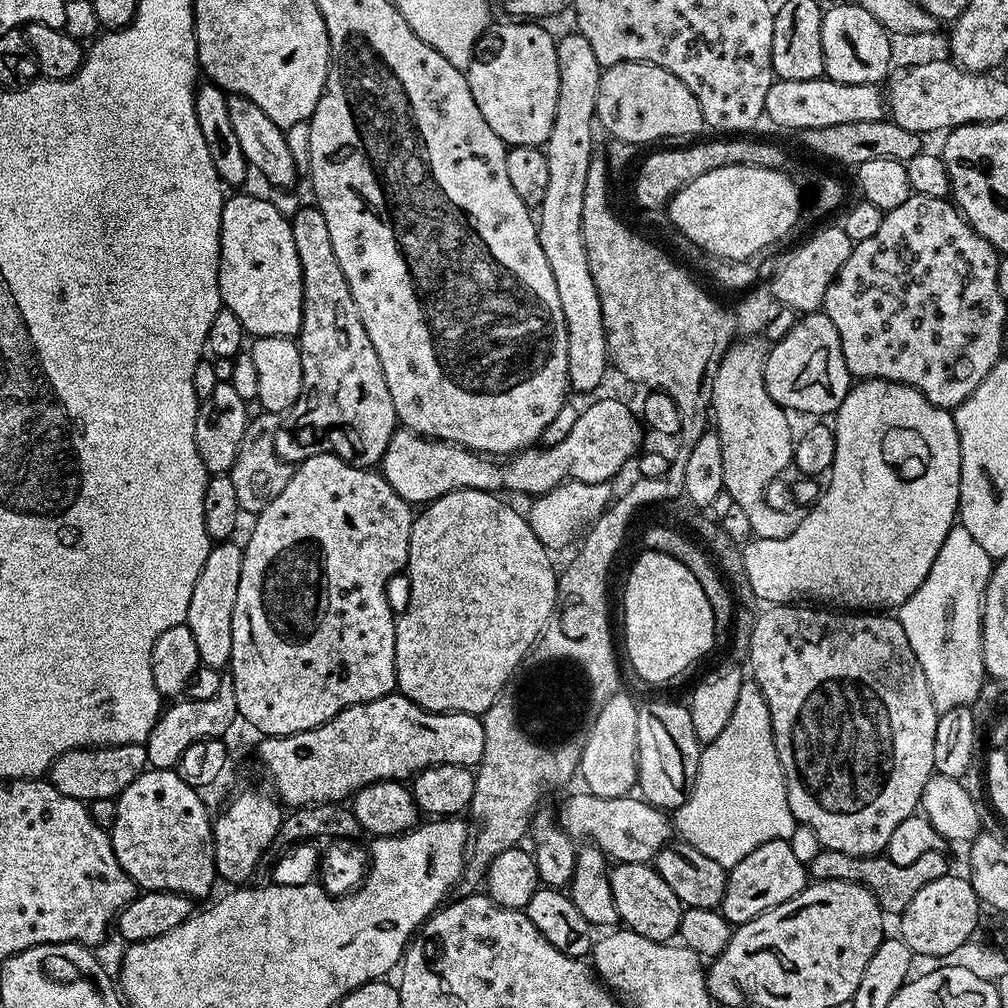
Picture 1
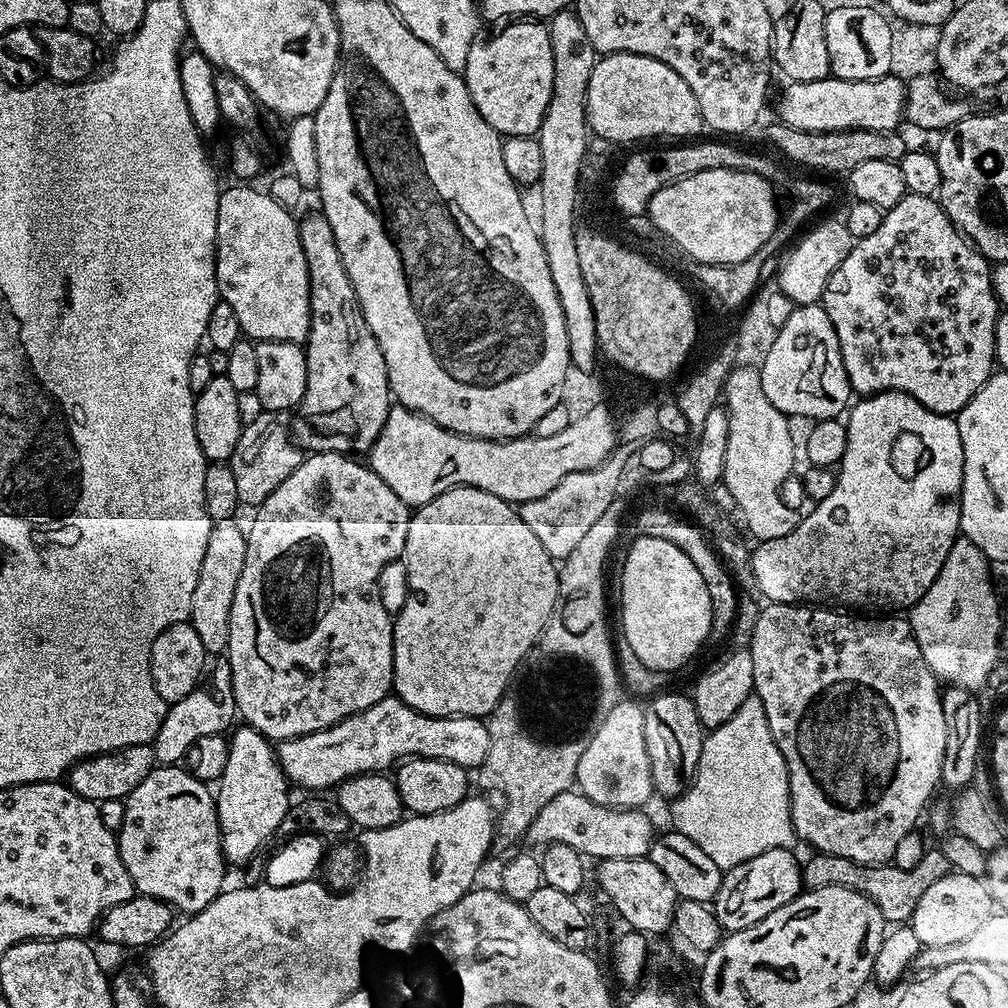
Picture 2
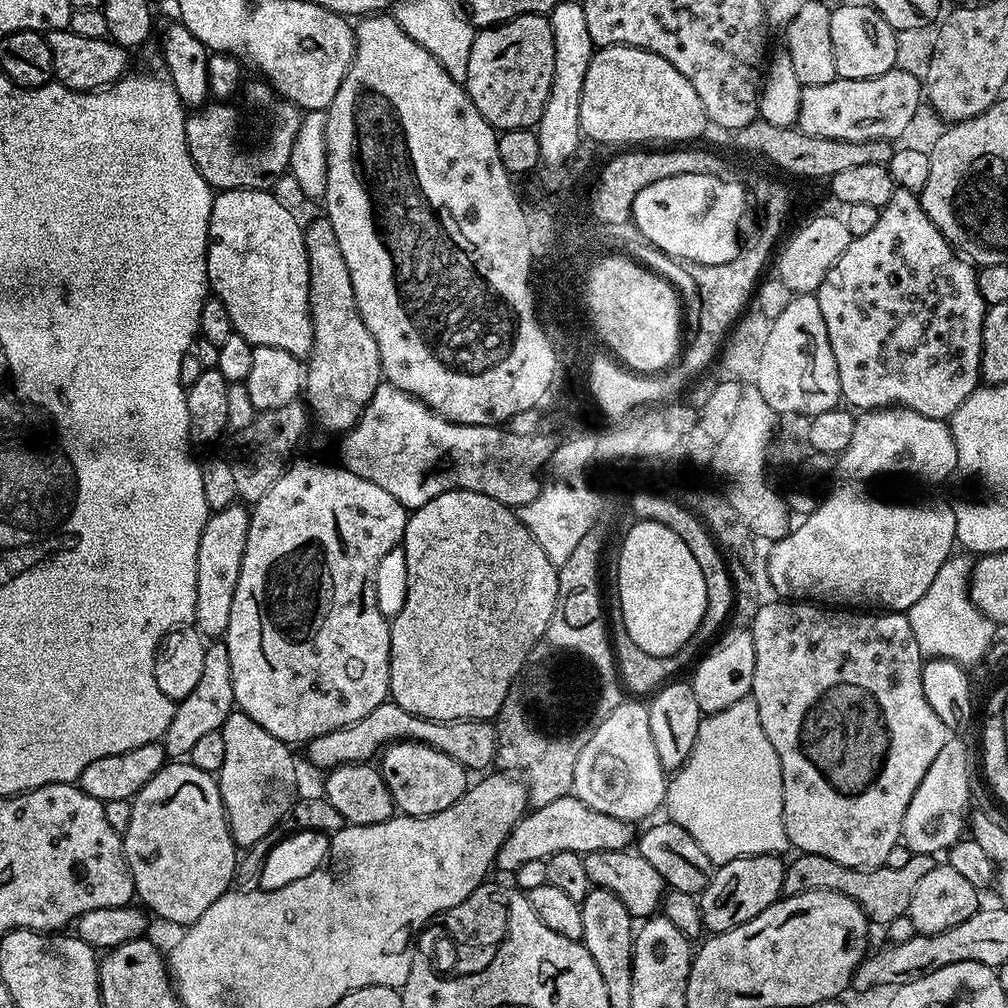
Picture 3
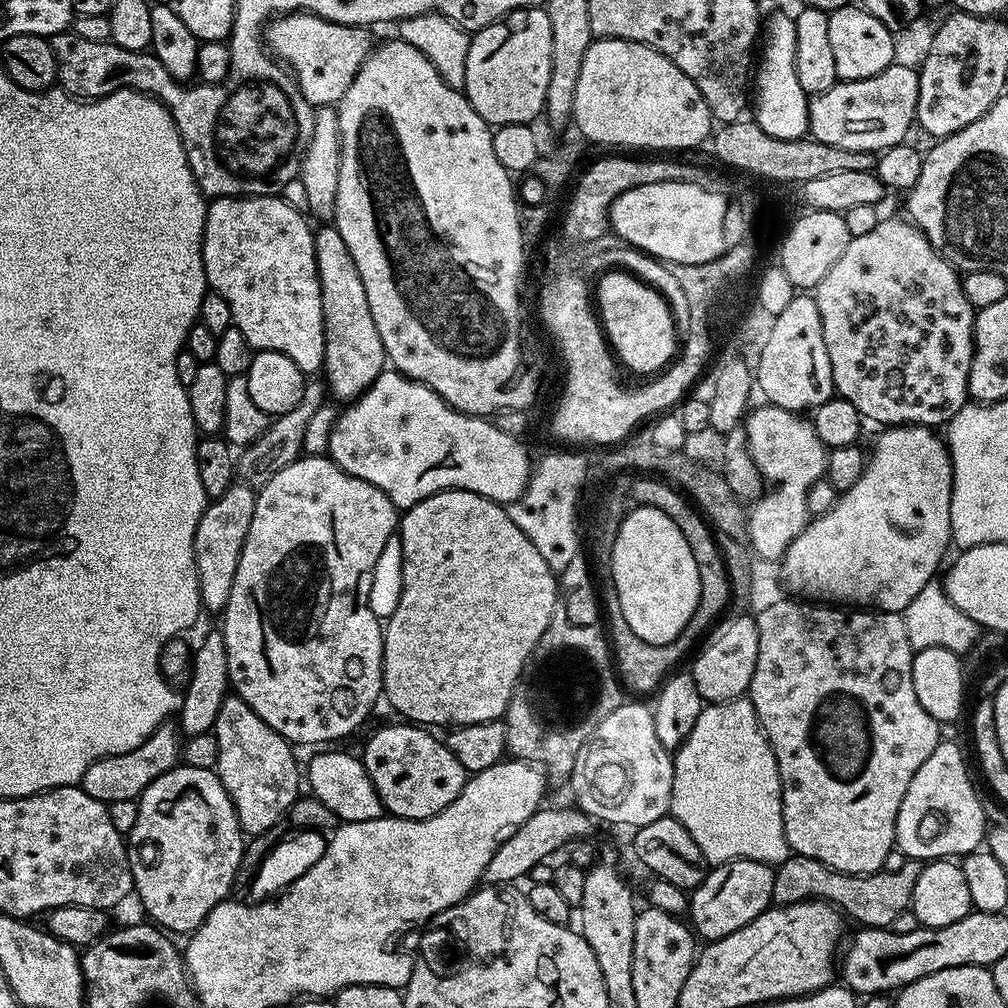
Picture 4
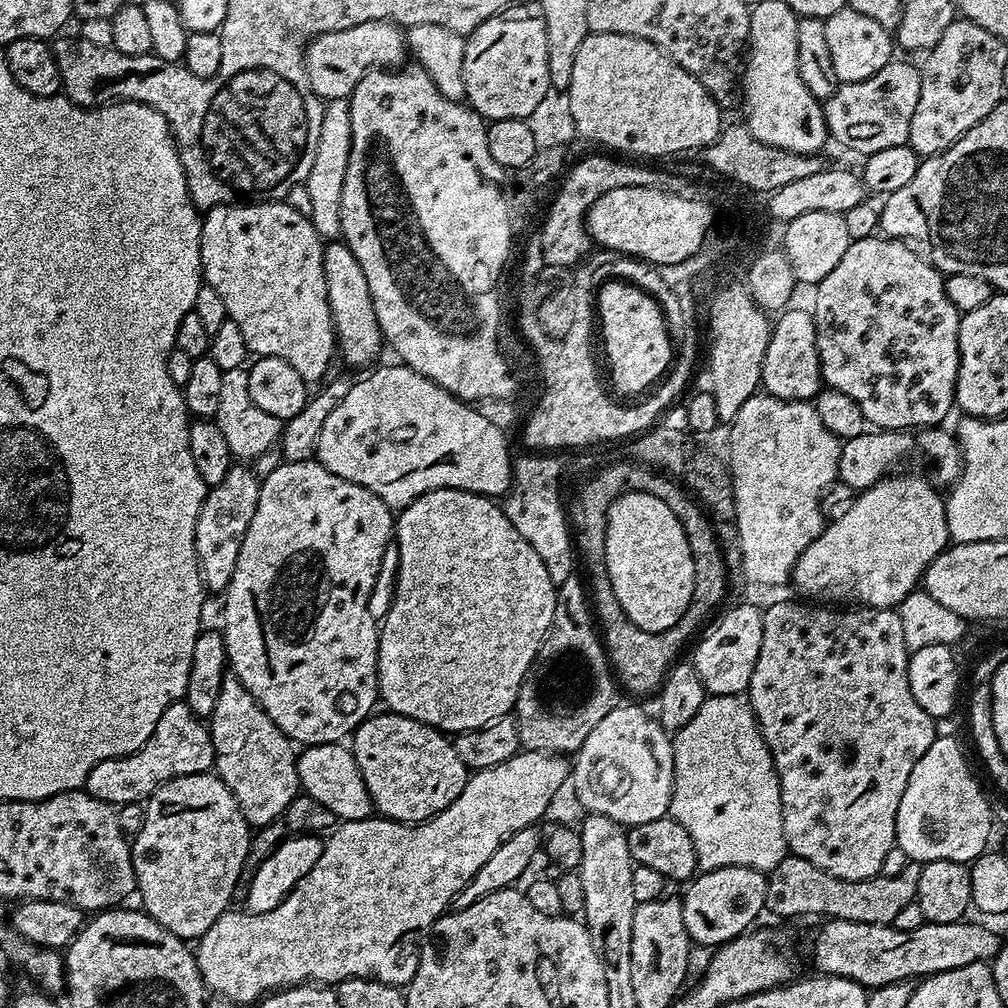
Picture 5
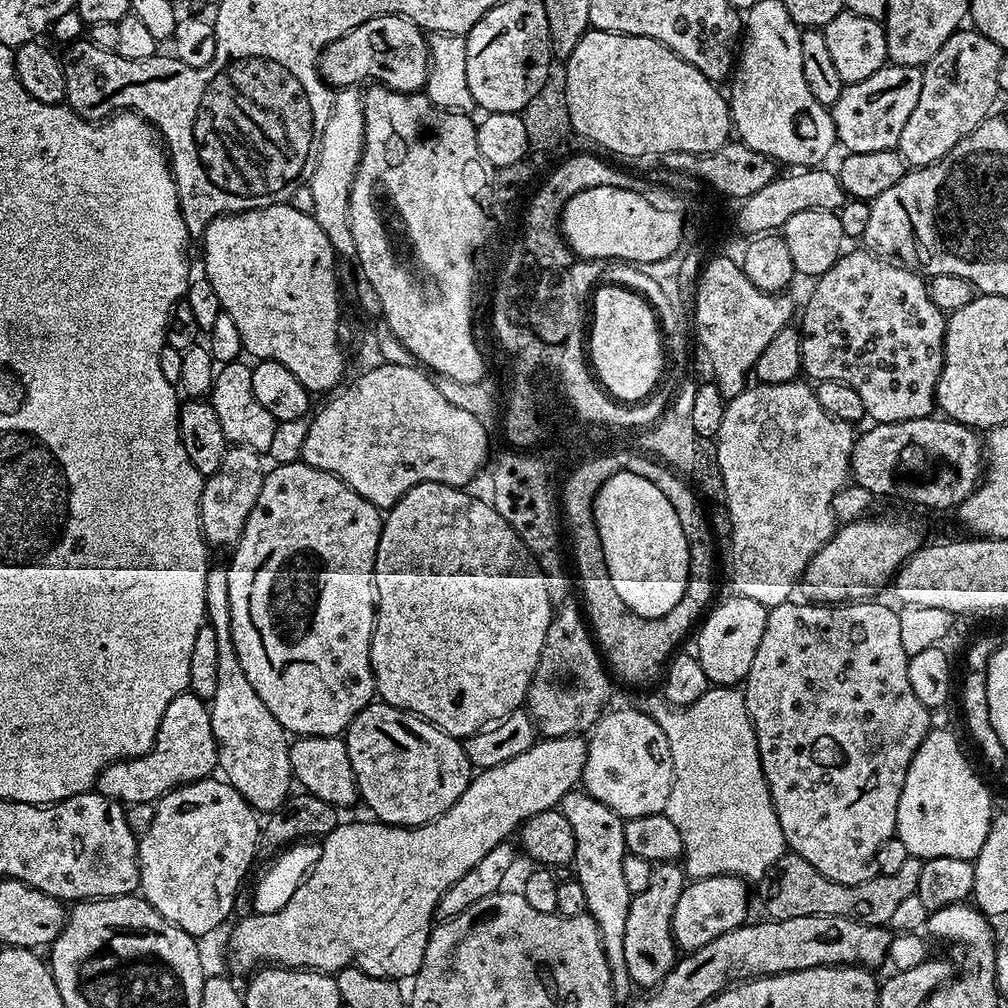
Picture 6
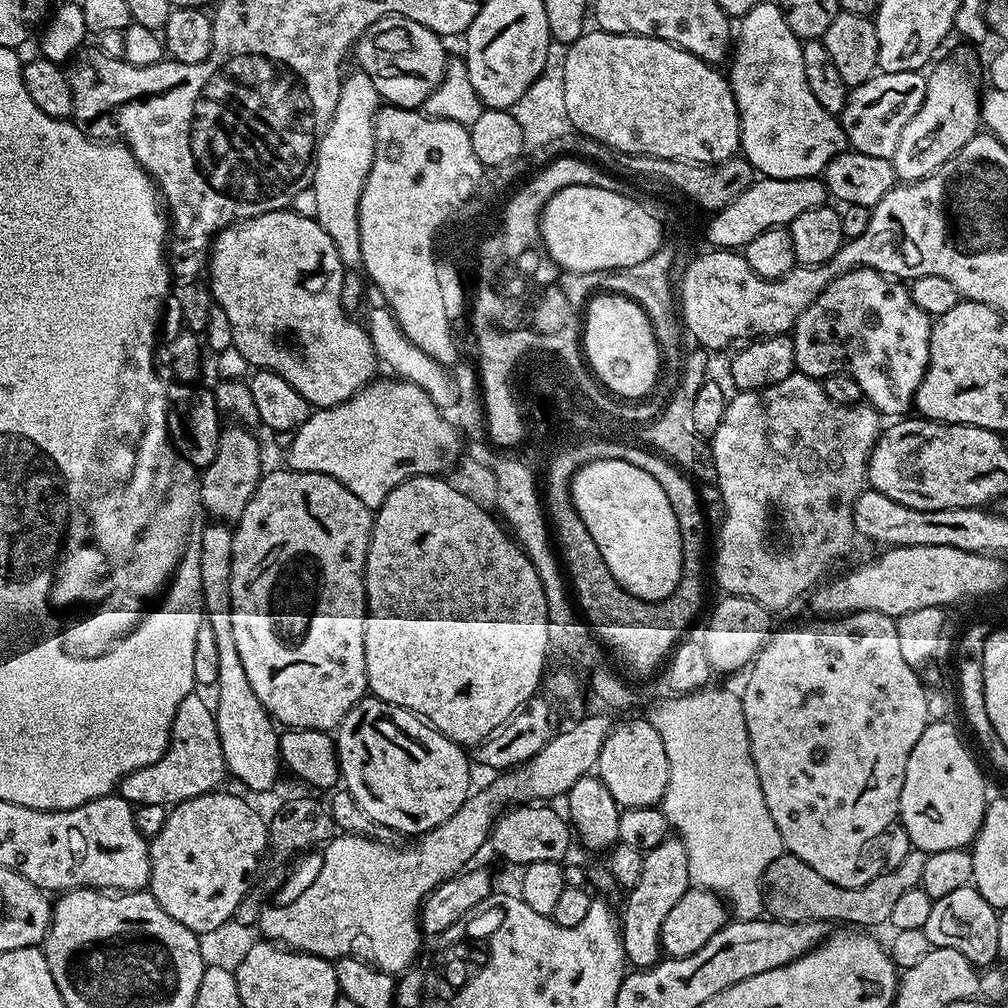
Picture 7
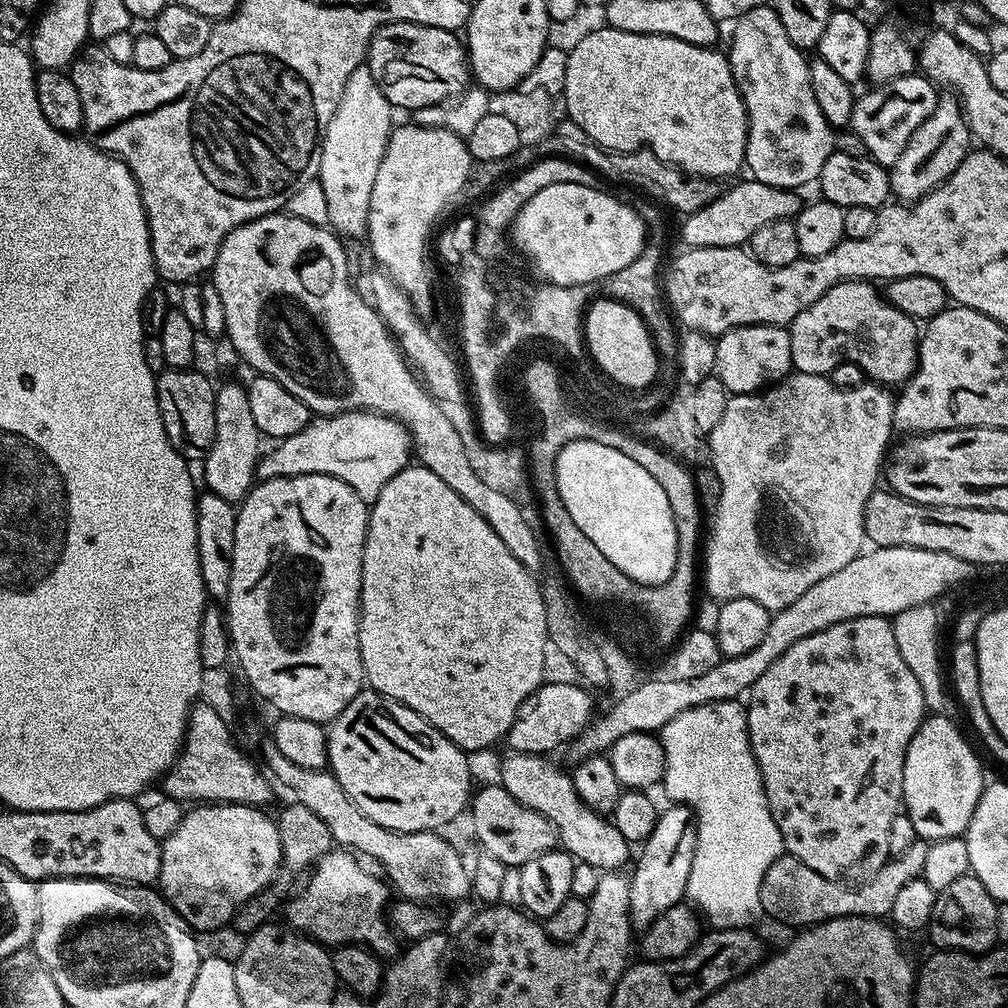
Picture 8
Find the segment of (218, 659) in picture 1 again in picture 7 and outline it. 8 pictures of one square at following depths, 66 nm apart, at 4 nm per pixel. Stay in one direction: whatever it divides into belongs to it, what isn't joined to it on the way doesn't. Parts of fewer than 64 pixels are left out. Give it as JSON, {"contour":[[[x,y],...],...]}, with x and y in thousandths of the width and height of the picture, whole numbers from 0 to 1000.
{"contour":[[[237,419],[219,424],[216,450],[212,458],[198,469],[198,498],[201,507],[214,518],[233,518],[240,514],[244,498],[252,494],[252,486],[260,471],[258,464],[258,440],[254,438],[253,428]]]}

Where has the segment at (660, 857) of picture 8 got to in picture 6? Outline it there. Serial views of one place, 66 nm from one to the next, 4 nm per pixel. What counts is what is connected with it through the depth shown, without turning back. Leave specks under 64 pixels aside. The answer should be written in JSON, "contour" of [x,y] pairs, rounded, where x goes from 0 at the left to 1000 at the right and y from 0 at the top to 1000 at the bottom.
{"contour":[[[674,856],[650,858],[645,879],[641,879],[637,887],[628,889],[625,895],[625,907],[621,907],[621,962],[632,981],[651,979],[671,957],[673,941],[667,930],[667,912],[669,899],[673,899],[673,891],[677,891],[680,876],[681,866]]]}

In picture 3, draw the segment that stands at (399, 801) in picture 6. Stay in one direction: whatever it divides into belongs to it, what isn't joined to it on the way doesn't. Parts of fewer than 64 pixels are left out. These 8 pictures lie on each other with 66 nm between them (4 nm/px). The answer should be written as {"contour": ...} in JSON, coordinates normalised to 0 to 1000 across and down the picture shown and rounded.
{"contour":[[[395,734],[386,738],[376,747],[375,761],[381,779],[389,789],[390,799],[402,810],[435,808],[450,800],[450,796],[454,796],[466,781],[465,763],[450,756],[446,748],[438,748],[438,744],[416,738],[414,734]]]}

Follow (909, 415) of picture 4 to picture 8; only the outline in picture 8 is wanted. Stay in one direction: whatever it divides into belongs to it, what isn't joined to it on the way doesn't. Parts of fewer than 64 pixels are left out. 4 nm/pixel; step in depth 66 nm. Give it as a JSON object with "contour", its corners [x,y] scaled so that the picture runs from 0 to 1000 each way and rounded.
{"contour":[[[837,278],[834,282],[828,282],[823,288],[819,288],[819,292],[815,292],[815,296],[812,296],[812,300],[808,300],[804,304],[800,304],[800,308],[796,308],[796,312],[788,314],[784,322],[784,347],[786,348],[786,364],[789,368],[799,369],[800,371],[808,371],[815,373],[823,367],[827,367],[827,363],[831,363],[835,359],[847,359],[862,378],[868,379],[874,383],[896,382],[898,377],[904,377],[905,371],[909,367],[909,357],[913,353],[913,334],[914,326],[911,324],[910,318],[904,317],[902,313],[897,312],[895,308],[891,308],[884,300],[882,300],[873,290],[868,281],[859,278]]]}

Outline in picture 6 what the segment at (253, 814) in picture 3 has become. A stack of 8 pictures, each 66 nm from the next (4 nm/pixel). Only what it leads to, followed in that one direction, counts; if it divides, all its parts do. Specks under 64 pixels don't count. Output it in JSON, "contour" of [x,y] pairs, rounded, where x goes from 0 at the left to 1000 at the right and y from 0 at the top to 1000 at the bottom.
{"contour":[[[211,559],[204,569],[204,601],[202,602],[205,618],[216,633],[216,681],[208,695],[209,723],[214,734],[215,761],[225,777],[228,777],[255,807],[268,808],[278,802],[286,793],[291,781],[292,771],[288,760],[287,729],[282,721],[272,712],[264,698],[256,692],[256,685],[248,681],[248,673],[244,673],[244,665],[240,665],[240,657],[236,657],[236,649],[230,636],[228,621],[228,573],[226,564],[220,559]]]}

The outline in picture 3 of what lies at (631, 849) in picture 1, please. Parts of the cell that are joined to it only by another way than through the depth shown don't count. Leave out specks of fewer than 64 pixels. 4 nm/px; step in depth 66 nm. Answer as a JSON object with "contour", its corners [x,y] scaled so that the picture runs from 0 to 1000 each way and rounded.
{"contour":[[[570,788],[554,792],[554,796],[545,796],[543,800],[528,802],[516,811],[516,814],[508,821],[508,826],[498,835],[492,848],[491,860],[504,867],[510,867],[514,859],[521,855],[543,853],[555,845],[617,845],[628,836],[628,818],[617,812],[605,812],[605,808],[597,808],[581,796],[577,796]]]}

